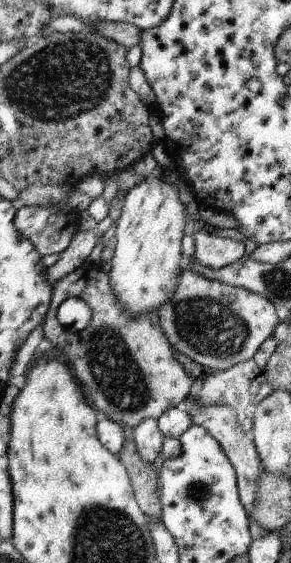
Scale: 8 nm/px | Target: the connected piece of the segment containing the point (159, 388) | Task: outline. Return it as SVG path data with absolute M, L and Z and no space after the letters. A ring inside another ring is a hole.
M85 263L75 268L72 273L54 285L52 294L50 312L46 314L46 321L43 325L45 344L52 346L64 356L74 376L79 377L83 391L93 399L101 418L111 419L117 424L125 423L134 429L147 417L159 420L167 409L179 406L179 403L189 395L193 381L191 377L187 377L187 373L183 371L183 367L177 363L173 355L169 339L162 329L159 309L150 313L141 313L139 317L131 315L127 311L127 305L123 305L118 294L115 293L114 286L111 285L111 273L105 273L100 264ZM73 297L83 299L91 309L90 326L80 333L71 333L57 320L57 311L61 303Z

